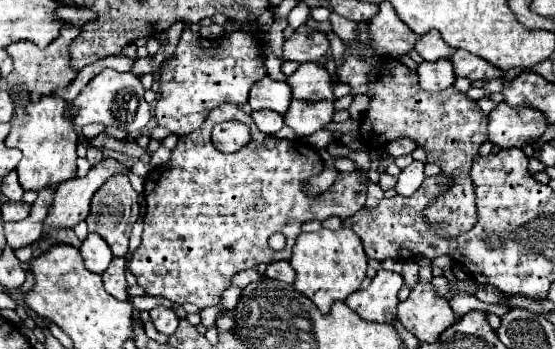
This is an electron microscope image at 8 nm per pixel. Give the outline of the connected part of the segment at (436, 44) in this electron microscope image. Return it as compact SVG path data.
M430 30L430 32L422 34L422 36L418 38L414 50L416 50L424 60L450 58L450 54L454 52L454 48L450 48L436 30Z

